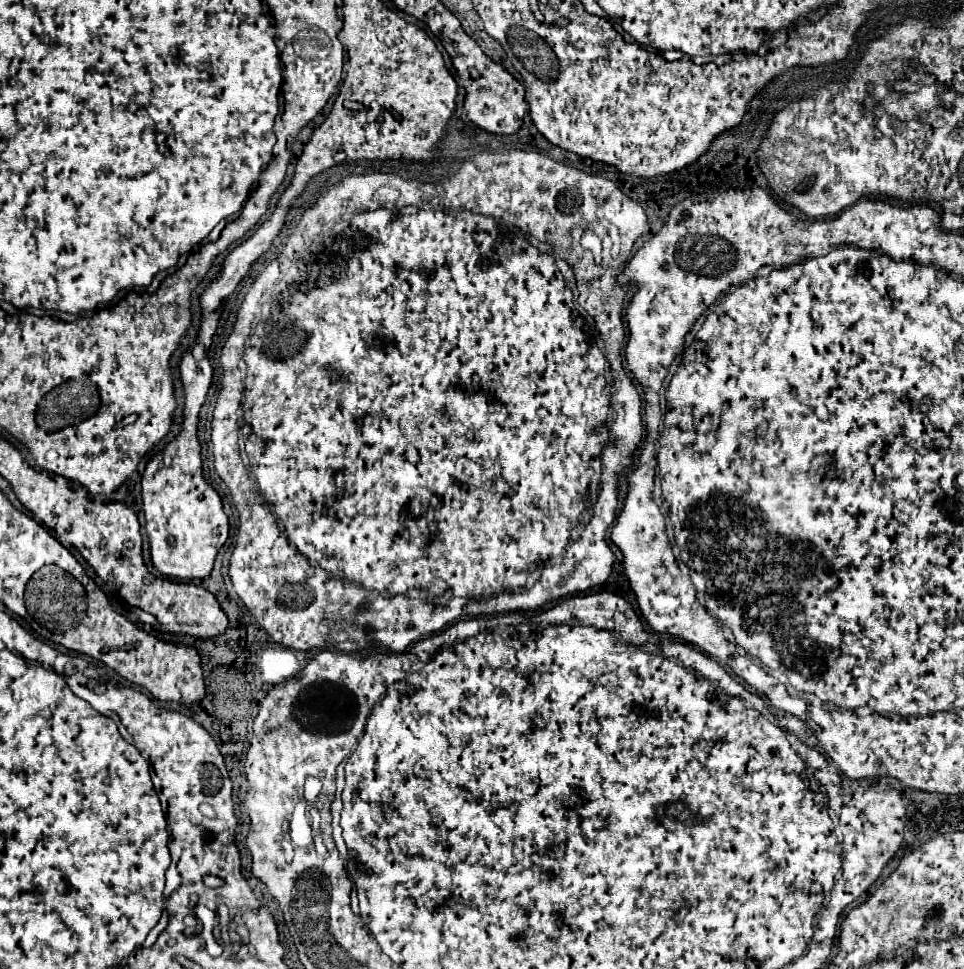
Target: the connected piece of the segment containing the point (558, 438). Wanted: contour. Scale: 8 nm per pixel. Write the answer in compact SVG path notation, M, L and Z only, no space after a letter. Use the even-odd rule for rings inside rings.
M483 150L483 152L477 152L477 154L475 154L475 156L471 156L471 158L467 158L467 160L463 160L463 164L461 164L461 168L459 168L459 170L457 170L457 172L455 172L455 174L453 174L453 176L449 176L449 178L447 178L447 180L443 180L443 182L437 182L437 184L421 184L421 182L418 182L418 181L417 181L417 180L415 180L415 179L412 179L412 178L401 178L401 176L399 176L399 175L394 175L394 174L387 174L387 173L379 173L379 172L376 172L376 173L370 173L370 174L351 174L351 175L349 175L349 176L346 176L346 177L344 177L344 178L343 178L343 179L345 179L345 180L343 180L343 179L342 179L342 180L341 180L341 182L337 182L337 184L333 184L333 186L331 186L331 188L329 188L329 190L327 190L327 192L323 192L323 194L321 194L321 196L319 196L319 202L315 202L315 204L313 204L313 206L309 206L309 208L297 208L297 206L295 206L295 200L297 200L297 198L295 198L295 199L294 199L294 200L293 200L293 204L292 204L292 207L293 207L293 209L294 209L294 210L295 210L295 212L296 212L296 213L297 213L297 215L301 215L301 222L299 222L299 224L297 224L297 226L295 226L295 230L293 230L293 232L291 232L291 236L289 236L289 240L287 240L287 244L285 244L285 246L283 246L283 250L281 250L281 254L279 254L279 258L275 258L275 260L271 260L271 262L269 262L269 266L265 266L265 270L263 270L263 272L261 272L261 276L257 276L257 278L255 278L255 282L253 282L253 284L251 284L251 288L249 288L249 292L247 292L247 294L245 294L245 298L243 298L243 304L241 304L241 308L239 308L239 312L237 312L237 320L235 320L235 324L233 324L233 328L231 328L231 334L229 334L229 338L227 338L227 342L225 342L225 346L223 346L223 348L221 348L221 356L219 356L219 360L221 360L221 368L223 368L223 388L221 388L221 392L219 392L219 400L217 400L217 406L215 406L215 412L213 412L213 420L211 420L211 442L213 442L213 466L214 466L214 469L215 469L215 472L216 472L216 474L217 474L217 476L219 476L219 478L221 478L221 480L223 480L223 482L225 482L225 484L227 484L227 486L229 486L229 492L231 492L231 496L233 496L233 504L235 504L235 508L237 508L237 512L239 512L239 536L237 536L237 546L235 546L235 550L233 550L233 556L231 556L231 564L229 564L229 576L231 576L231 582L233 582L233 588L235 588L235 592L237 592L237 596L239 596L239 598L241 598L241 600L243 600L243 602L245 602L245 606L247 606L247 608L249 608L249 612L251 612L251 614L253 614L253 618L255 618L255 620L257 620L257 622L259 622L259 624L261 624L261 626L263 626L263 628L265 628L265 632L267 632L267 634L269 634L269 636L271 636L271 638L273 638L273 640L275 640L275 642L277 642L277 644L283 644L283 646L287 646L287 648L293 648L293 650L303 650L303 652L307 652L307 650L313 650L313 648L327 648L327 650L339 650L339 652L347 652L347 654L349 654L349 652L367 652L367 650L369 650L369 644L371 644L371 648L375 648L375 644L377 644L377 642L379 642L379 646L383 646L383 648L385 648L385 650L391 650L391 652L405 652L405 650L407 650L407 646L409 646L409 644L411 644L411 642L417 642L417 640L419 640L419 638L423 638L423 636L429 636L429 634L433 634L433 632L439 632L439 630L443 630L443 628L445 628L445 626L449 626L449 624L451 624L451 622L453 622L453 620L457 620L457 618L461 618L461 616L467 616L467 618L471 618L471 616L489 616L489 614L499 614L499 612L501 612L501 614L503 614L503 612L523 612L523 610L535 610L535 608L539 608L539 606L543 606L543 604L545 604L545 602L553 602L553 600L559 600L559 598L563 598L563 596L569 596L569 594L575 594L575 592L583 592L583 590L587 590L587 588L593 588L593 586L597 586L597 584L603 584L603 582L605 582L605 580L607 580L607 578L609 578L609 576L611 576L611 570L613 570L613 564L615 564L615 554L613 554L613 552L611 552L611 548L609 548L609 544L608 544L608 543L607 543L607 540L605 540L605 530L607 530L607 529L608 529L608 526L612 526L612 524L613 524L613 522L614 522L614 520L615 520L615 518L616 518L616 510L617 510L617 507L618 507L618 498L617 498L617 496L619 496L619 474L621 474L621 472L623 472L623 471L624 471L624 470L625 470L625 469L626 469L626 468L628 468L628 467L629 467L629 466L631 466L631 464L633 464L633 460L632 460L632 456L633 456L633 452L634 452L634 450L636 450L636 448L637 448L637 445L638 445L638 444L639 444L639 443L640 443L640 442L641 442L641 440L642 440L642 436L643 436L643 426L642 426L642 425L643 425L643 424L642 424L642 422L641 422L641 413L640 413L640 411L641 411L641 396L640 396L640 395L639 395L639 392L637 392L637 388L635 388L635 384L633 384L633 380L631 380L631 378L629 378L629 376L627 376L627 372L625 372L625 368L623 368L623 358L621 358L621 348L623 348L623 340L625 340L625 326L623 326L623 314L621 314L621 312L623 312L623 300L625 300L625 296L627 296L627 294L629 294L629 292L631 292L631 288L629 288L629 286L621 286L621 284L619 284L619 280L617 280L617 278L619 278L619 274L621 274L621 272L623 272L623 268L625 268L625 264L627 264L627 262L629 262L629 260L631 260L631 250L633 250L633 246L635 246L635 242L637 242L637 240L639 240L639 238L641 238L641 236L643 236L643 234L645 234L645 232L643 232L643 228L645 228L645 226L643 226L643 222L645 222L645 224L647 224L647 226L649 226L649 222L647 222L647 216L645 216L645 210L643 210L643 208L641 208L641 206L639 206L639 204L637 204L637 202L635 202L635 200L631 200L631 198L629 198L629 196L627 196L627 194L623 194L623 190L621 190L621 188L619 188L619 186L617 186L617 184L615 184L615 182L611 182L611 180L607 180L607 178L601 178L601 176L591 176L591 174L587 174L587 172L583 172L583 170L579 170L579 169L577 169L577 168L571 168L571 166L565 166L565 164L559 164L559 162L555 162L555 160L551 160L551 158L547 158L547 156L545 156L545 154L539 154L539 152L535 152L535 150L507 150L507 152L489 152L489 150ZM411 186L441 186L441 202L443 202L443 210L439 210L439 206L431 206L431 208L423 208L423 206L415 206L415 204L409 204L409 206L399 206L399 204L397 204L397 200L399 200L399 196L401 196L401 192L409 192L409 188L411 188ZM491 216L495 216L495 218L501 218L501 220L505 220L505 222L511 222L511 224L513 224L513 226L515 226L515 228L519 228L519 230L523 230L523 234L527 234L527 236L537 236L537 238L539 238L539 240L547 240L547 242L549 242L549 244L553 244L553 252L555 252L555 254L557 254L557 256L563 256L563 258L565 258L565 260L567 260L567 262L569 262L569 264L571 264L571 268L573 268L573 272L575 272L575 276L577 276L577 288L579 288L579 296L577 296L577 298L579 298L579 306L583 306L583 310L587 310L587 314L591 314L591 318L593 318L593 322L595 322L595 328L597 328L597 330L599 330L599 332L601 332L601 334L603 334L603 342L605 342L605 356L603 356L603 352L601 352L601 348L599 348L599 346L597 346L597 344L595 344L595 342L593 342L593 336L591 336L591 332L589 332L589 318L583 318L583 316L581 316L581 312L579 312L579 310L577 310L577 306L575 306L575 296L573 296L573 290L571 290L571 288L569 288L569 286L567 286L567 282L565 282L565 278L563 278L563 274L561 274L561 272L559 272L559 268L557 268L557 266L555 266L555 256L553 256L553 254L543 254L543 252L541 252L541 250L539 250L539 248L535 248L535 246L531 246L531 244L529 244L529 240L527 240L527 238L525 238L525 236L523 236L523 234L521 234L521 232L519 232L519 230L505 230L505 226L503 226L503 224L501 224L501 222L495 222L495 218L491 218ZM605 358L607 358L607 360L609 360L609 364L611 364L611 372L613 372L613 376L615 376L615 382L613 382L613 386L611 386L611 392L609 392L609 384L607 384L607 380L605 380ZM609 426L611 426L611 432L613 432L613 436L615 436L615 438L619 438L619 439L617 439L617 440L616 440L616 441L615 441L615 443L613 443L613 444L611 444L611 445L608 445L608 446L607 446L607 444L609 444L609 442L611 442L611 432L609 432ZM411 590L419 590L419 592L421 592L421 594L423 594L423 598L427 598L427 600L441 600L441 598L445 598L445 600L451 600L451 598L465 598L465 600L485 600L485 598L487 598L487 602L459 602L459 600L451 600L451 602L441 602L441 604L437 604L437 606L435 606L435 604L431 604L431 602L423 602L423 600L411 600L411 598L407 598L407 596L395 596L395 594L409 594L409 592L411 592ZM383 592L387 592L387 594L391 594L391 598L383 598Z

